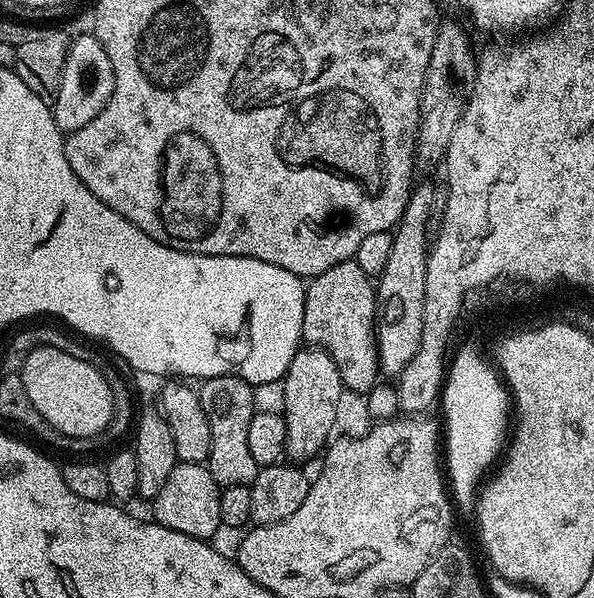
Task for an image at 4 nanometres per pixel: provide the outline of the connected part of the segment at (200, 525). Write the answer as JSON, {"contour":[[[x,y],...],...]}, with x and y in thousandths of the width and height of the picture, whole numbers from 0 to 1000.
{"contour":[[[296,774],[291,791],[278,804],[271,824],[258,838],[261,848],[259,873],[278,885],[298,885],[327,901],[360,903],[362,886],[370,886],[369,823],[372,816],[359,791],[340,774]]]}

